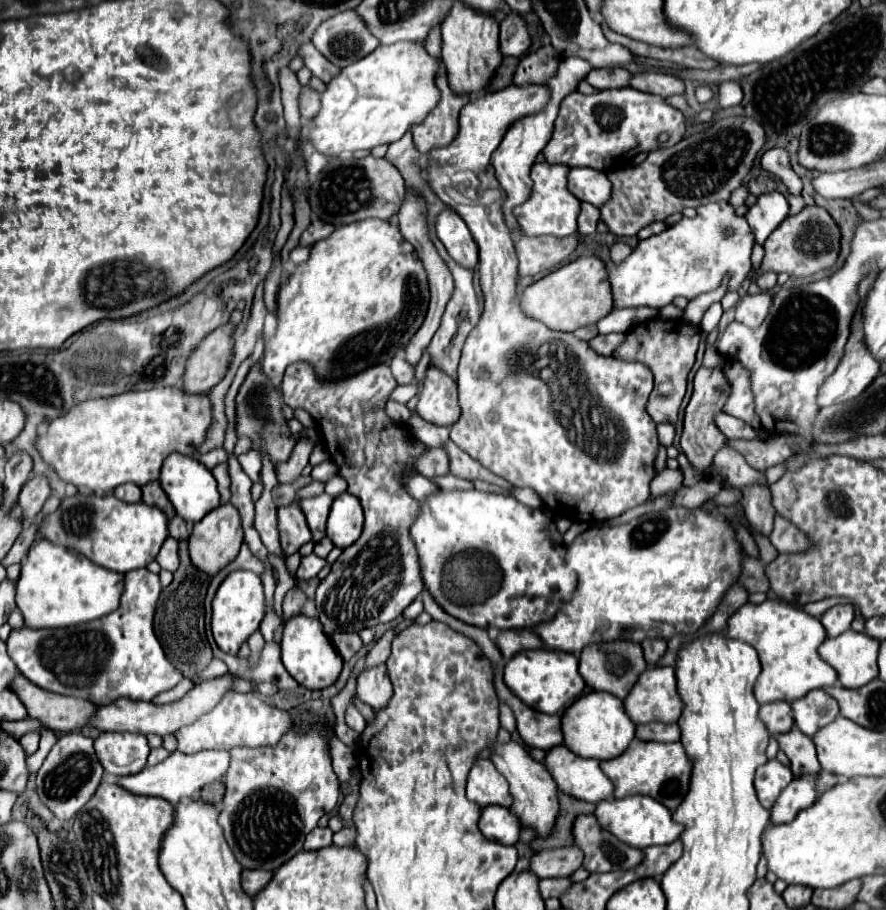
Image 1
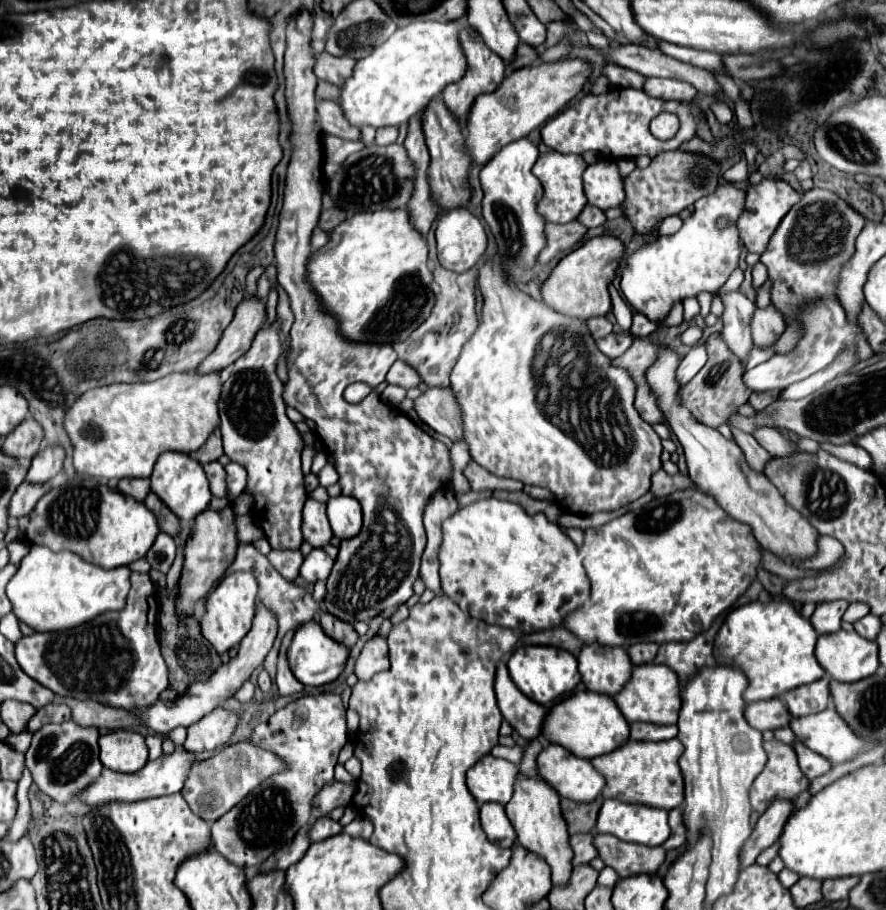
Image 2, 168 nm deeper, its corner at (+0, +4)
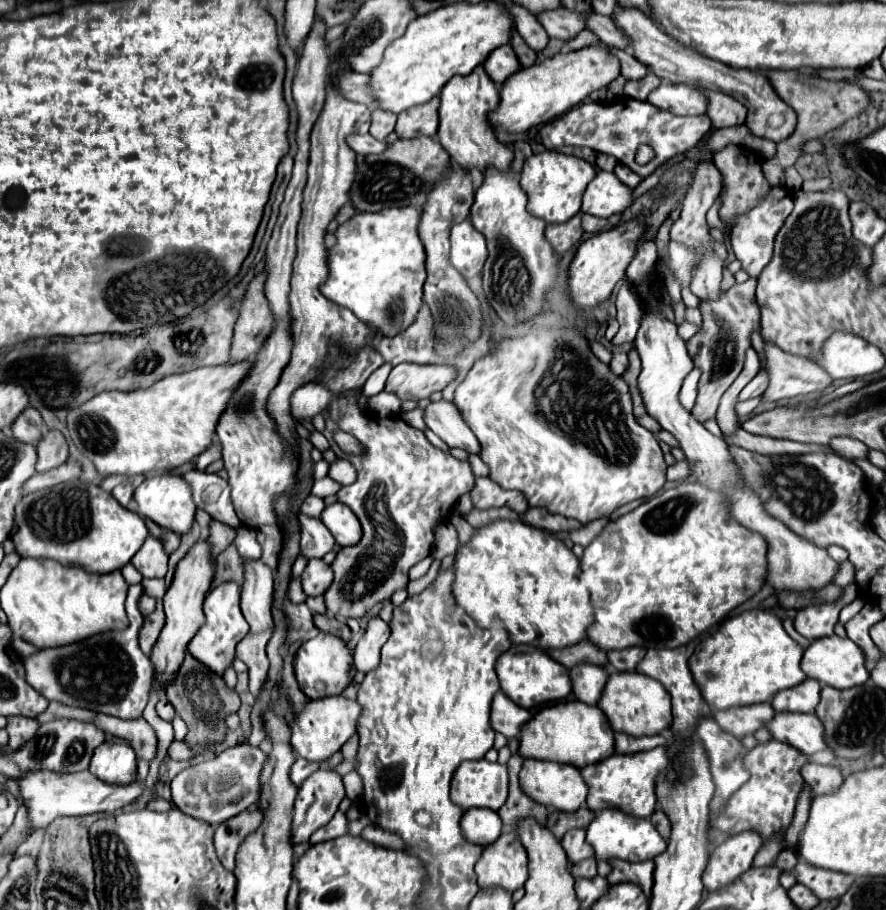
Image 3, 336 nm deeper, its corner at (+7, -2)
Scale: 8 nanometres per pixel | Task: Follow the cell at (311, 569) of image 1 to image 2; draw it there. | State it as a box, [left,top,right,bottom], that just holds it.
[299,549,333,583]

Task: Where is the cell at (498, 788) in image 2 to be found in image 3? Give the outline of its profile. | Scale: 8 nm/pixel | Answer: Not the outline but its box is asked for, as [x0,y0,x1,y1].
[452,761,508,811]

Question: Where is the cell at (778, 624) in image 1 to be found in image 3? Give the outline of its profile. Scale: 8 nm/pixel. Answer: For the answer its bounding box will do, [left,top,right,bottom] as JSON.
[690,609,806,709]

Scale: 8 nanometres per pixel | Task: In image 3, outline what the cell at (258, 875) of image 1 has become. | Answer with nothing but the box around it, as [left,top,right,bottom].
[292,769,344,843]

